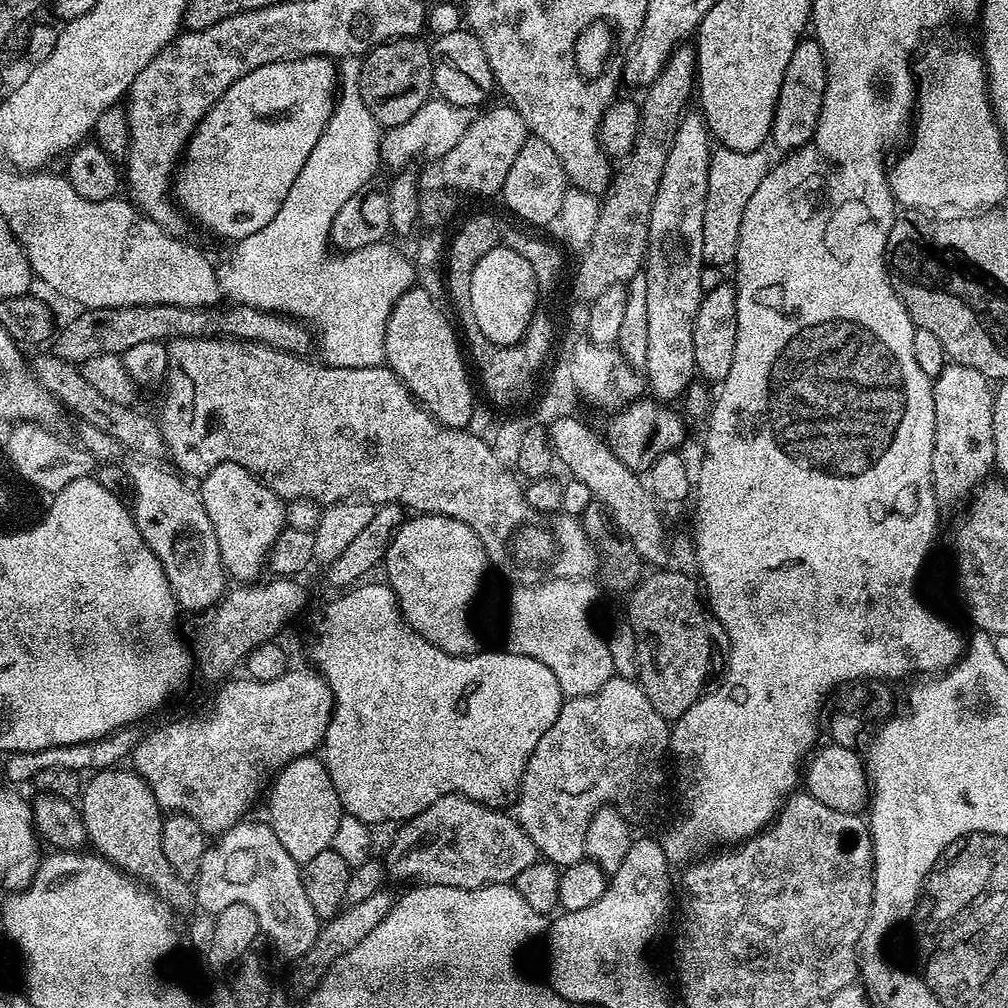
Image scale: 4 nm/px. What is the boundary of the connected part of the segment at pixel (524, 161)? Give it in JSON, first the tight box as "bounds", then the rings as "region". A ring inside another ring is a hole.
{"bounds":[502,138,569,226],"region":[[[529,138],[511,163],[510,174],[506,174],[502,199],[518,219],[525,220],[528,224],[547,226],[561,207],[562,198],[566,198],[569,187],[568,175],[566,170],[562,170],[558,154],[554,154],[554,150],[546,142]]]}

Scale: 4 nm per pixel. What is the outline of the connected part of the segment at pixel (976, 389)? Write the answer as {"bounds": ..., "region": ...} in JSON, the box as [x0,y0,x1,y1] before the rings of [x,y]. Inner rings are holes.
{"bounds":[932,362,996,508],"region":[[[951,362],[945,363],[940,373],[935,373],[932,381],[934,394],[934,450],[932,451],[932,485],[939,503],[948,508],[956,508],[975,493],[977,487],[993,475],[996,467],[996,443],[992,429],[993,385],[978,370]]]}

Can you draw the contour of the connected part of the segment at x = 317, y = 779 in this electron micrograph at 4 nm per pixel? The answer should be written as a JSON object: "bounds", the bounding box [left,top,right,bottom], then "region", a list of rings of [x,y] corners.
{"bounds":[268,755,344,866],"region":[[[315,755],[294,759],[275,775],[268,800],[268,823],[284,849],[301,866],[331,847],[344,815],[341,800],[323,761]]]}

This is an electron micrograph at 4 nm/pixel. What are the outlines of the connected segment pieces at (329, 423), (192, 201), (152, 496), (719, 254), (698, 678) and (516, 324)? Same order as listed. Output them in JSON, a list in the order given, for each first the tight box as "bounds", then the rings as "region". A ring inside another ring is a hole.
[{"bounds":[158,336,598,586],"region":[[[176,336],[175,338],[167,341],[168,345],[168,375],[166,377],[166,389],[168,393],[164,396],[164,409],[161,410],[160,416],[158,415],[160,433],[164,439],[164,447],[167,455],[172,455],[172,460],[177,464],[175,467],[179,469],[185,477],[202,478],[210,470],[214,470],[214,466],[218,466],[224,462],[234,462],[238,466],[242,466],[246,470],[250,470],[258,479],[268,487],[269,490],[276,493],[277,496],[283,498],[285,501],[291,502],[291,500],[313,500],[314,503],[320,504],[319,506],[327,506],[329,504],[337,504],[340,500],[351,500],[353,498],[363,498],[370,504],[382,505],[382,504],[401,504],[405,509],[411,510],[416,514],[431,514],[433,516],[449,516],[454,518],[458,522],[466,522],[466,526],[470,526],[470,530],[474,530],[474,534],[478,534],[478,538],[482,542],[482,546],[486,550],[488,555],[488,563],[493,569],[497,568],[502,575],[508,580],[513,580],[511,583],[516,586],[527,586],[530,584],[540,584],[544,580],[557,580],[558,578],[566,578],[567,580],[582,580],[585,578],[592,578],[597,575],[598,572],[598,553],[595,548],[592,547],[590,538],[584,532],[583,523],[575,516],[566,516],[563,512],[558,511],[551,514],[545,514],[534,510],[534,506],[530,506],[530,502],[526,502],[524,497],[524,488],[521,481],[517,479],[515,475],[503,464],[502,461],[494,454],[494,450],[490,450],[490,446],[486,446],[486,442],[482,442],[482,438],[478,438],[470,431],[463,428],[443,428],[431,414],[425,410],[419,402],[416,401],[410,394],[410,390],[403,384],[396,375],[393,374],[391,368],[387,366],[381,366],[378,368],[334,368],[327,363],[319,362],[320,364],[304,364],[305,362],[301,357],[293,356],[291,352],[281,352],[275,348],[272,348],[268,344],[255,344],[253,340],[230,340],[227,338],[221,338],[219,336],[206,336],[203,338],[193,338],[190,336]]]},{"bounds":[174,56,338,242],"region":[[[301,56],[299,60],[279,60],[273,64],[263,64],[261,68],[256,68],[250,74],[238,78],[222,94],[222,98],[211,110],[202,118],[202,122],[194,130],[194,134],[188,139],[188,146],[184,149],[183,157],[178,165],[178,171],[174,176],[174,196],[179,207],[185,213],[189,212],[198,223],[204,228],[209,228],[216,236],[221,236],[224,240],[235,242],[245,240],[250,234],[258,234],[274,214],[286,202],[286,194],[290,194],[290,186],[294,186],[294,178],[302,174],[302,166],[306,166],[306,158],[310,158],[310,150],[318,143],[318,138],[322,138],[322,130],[326,130],[326,122],[330,118],[333,106],[336,105],[336,94],[338,91],[338,68],[329,57],[326,56]]]},{"bounds":[130,462,226,614],"region":[[[136,462],[130,468],[130,511],[138,526],[138,534],[154,550],[177,605],[188,612],[199,614],[215,606],[226,591],[224,563],[220,561],[218,538],[210,526],[210,514],[202,506],[202,498],[183,475],[167,472],[156,462]],[[176,475],[176,476],[175,476]],[[188,483],[188,484],[187,484]]]},{"bounds":[702,146,770,265],"region":[[[723,146],[713,147],[712,161],[708,167],[708,193],[706,194],[706,218],[702,218],[704,231],[704,258],[709,265],[731,265],[738,250],[738,230],[742,226],[742,213],[750,202],[754,190],[766,178],[770,167],[767,151],[739,152]]]},{"bounds":[626,571,726,722],"region":[[[649,571],[649,576],[647,573],[640,583],[631,589],[632,601],[628,604],[626,619],[630,622],[634,638],[638,642],[638,683],[644,689],[646,698],[650,698],[650,706],[654,706],[654,710],[658,710],[658,714],[662,714],[665,720],[674,722],[709,691],[713,683],[712,675],[721,671],[726,660],[726,637],[724,628],[702,603],[701,597],[700,600],[696,597],[697,581],[695,584],[684,572],[668,571]]]},{"bounds":[470,246,538,345],"region":[[[497,246],[486,254],[486,258],[482,258],[482,262],[478,262],[478,266],[474,266],[474,276],[470,278],[470,306],[474,306],[474,322],[478,322],[478,330],[486,334],[491,344],[509,345],[523,340],[538,307],[536,295],[538,289],[534,270],[530,270],[530,262],[526,262],[522,254],[514,254],[514,250]]]}]

